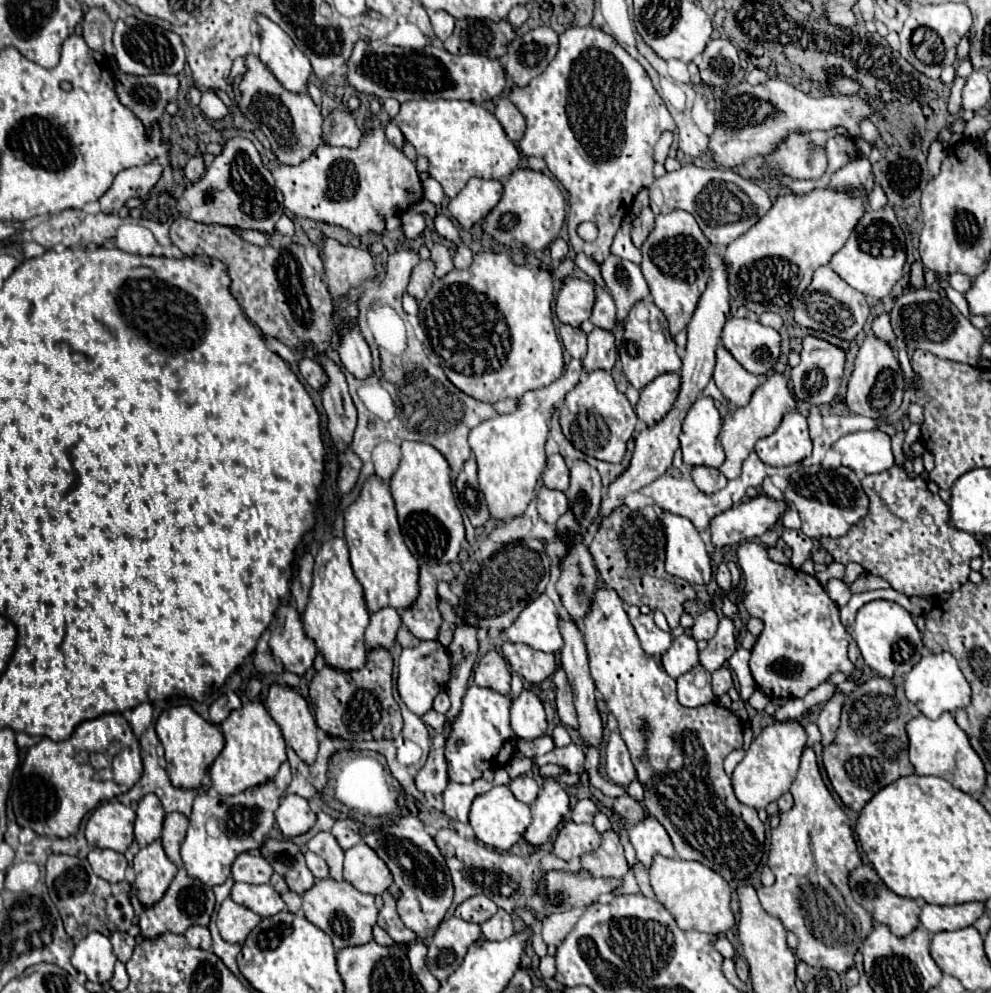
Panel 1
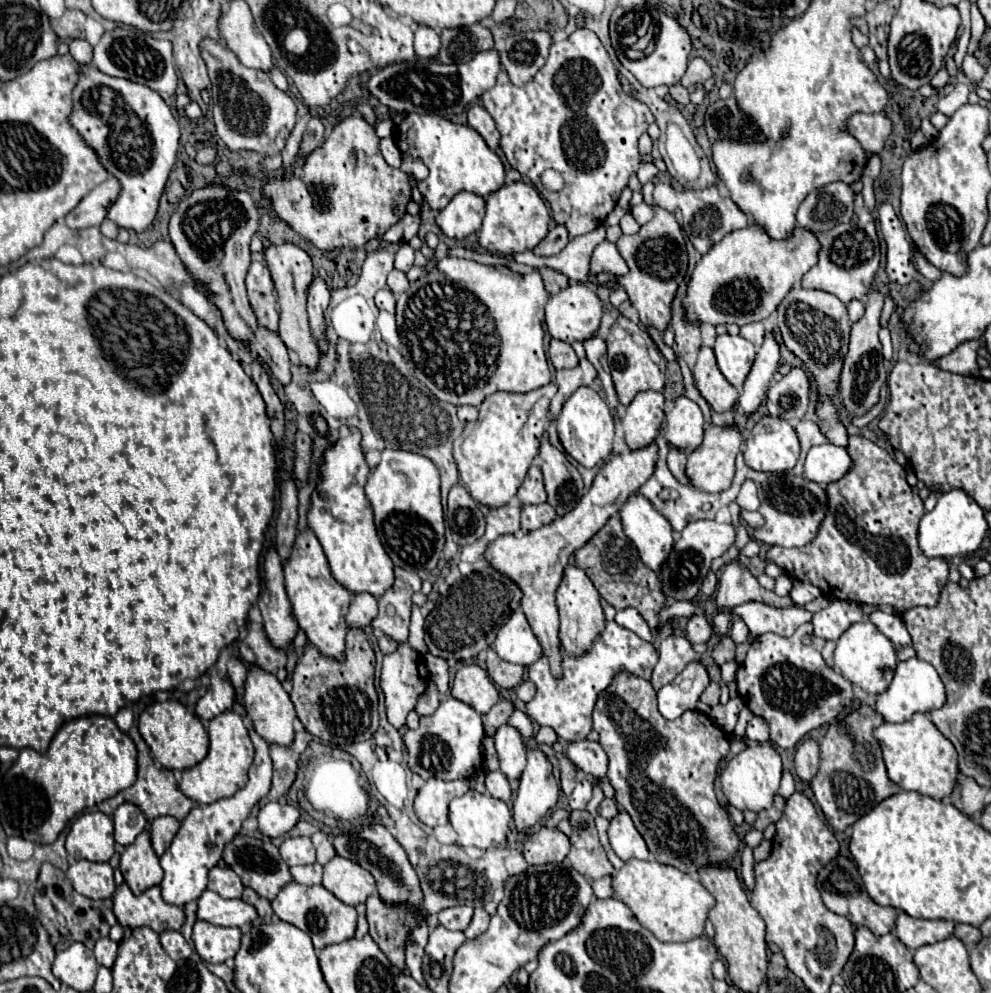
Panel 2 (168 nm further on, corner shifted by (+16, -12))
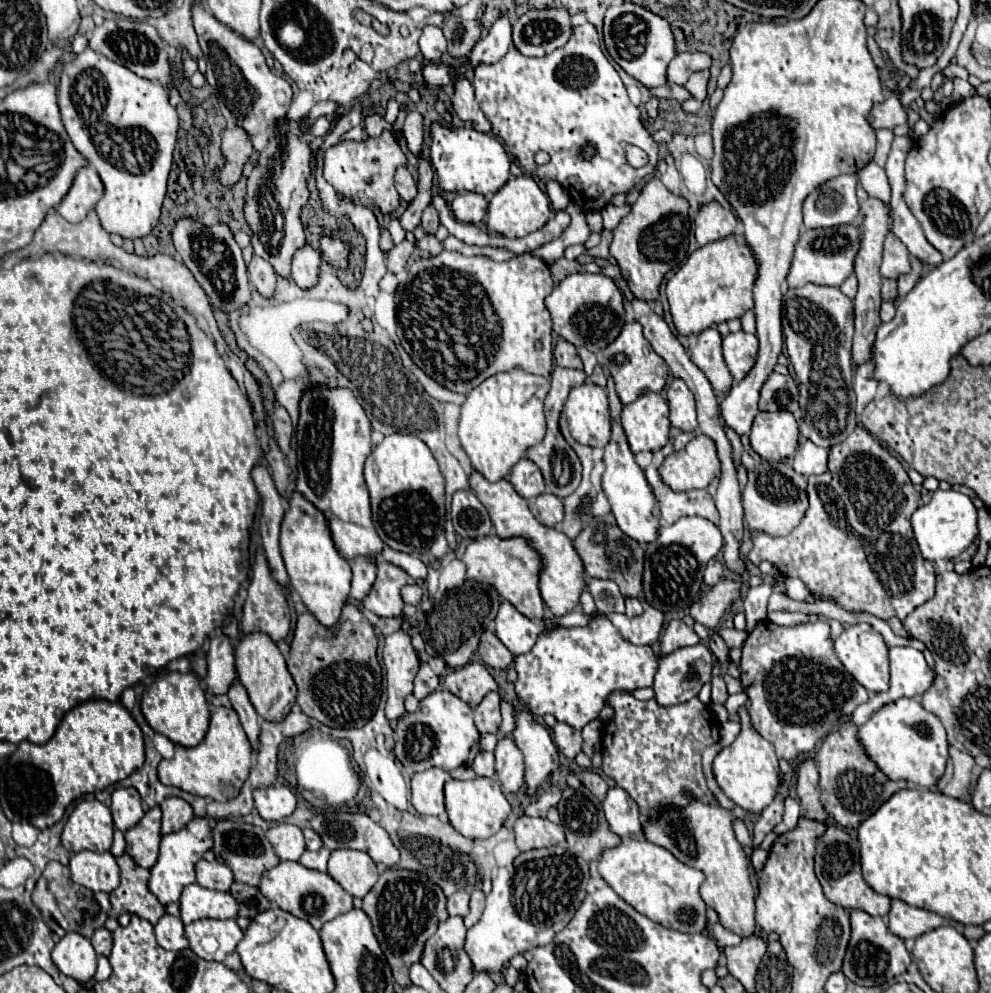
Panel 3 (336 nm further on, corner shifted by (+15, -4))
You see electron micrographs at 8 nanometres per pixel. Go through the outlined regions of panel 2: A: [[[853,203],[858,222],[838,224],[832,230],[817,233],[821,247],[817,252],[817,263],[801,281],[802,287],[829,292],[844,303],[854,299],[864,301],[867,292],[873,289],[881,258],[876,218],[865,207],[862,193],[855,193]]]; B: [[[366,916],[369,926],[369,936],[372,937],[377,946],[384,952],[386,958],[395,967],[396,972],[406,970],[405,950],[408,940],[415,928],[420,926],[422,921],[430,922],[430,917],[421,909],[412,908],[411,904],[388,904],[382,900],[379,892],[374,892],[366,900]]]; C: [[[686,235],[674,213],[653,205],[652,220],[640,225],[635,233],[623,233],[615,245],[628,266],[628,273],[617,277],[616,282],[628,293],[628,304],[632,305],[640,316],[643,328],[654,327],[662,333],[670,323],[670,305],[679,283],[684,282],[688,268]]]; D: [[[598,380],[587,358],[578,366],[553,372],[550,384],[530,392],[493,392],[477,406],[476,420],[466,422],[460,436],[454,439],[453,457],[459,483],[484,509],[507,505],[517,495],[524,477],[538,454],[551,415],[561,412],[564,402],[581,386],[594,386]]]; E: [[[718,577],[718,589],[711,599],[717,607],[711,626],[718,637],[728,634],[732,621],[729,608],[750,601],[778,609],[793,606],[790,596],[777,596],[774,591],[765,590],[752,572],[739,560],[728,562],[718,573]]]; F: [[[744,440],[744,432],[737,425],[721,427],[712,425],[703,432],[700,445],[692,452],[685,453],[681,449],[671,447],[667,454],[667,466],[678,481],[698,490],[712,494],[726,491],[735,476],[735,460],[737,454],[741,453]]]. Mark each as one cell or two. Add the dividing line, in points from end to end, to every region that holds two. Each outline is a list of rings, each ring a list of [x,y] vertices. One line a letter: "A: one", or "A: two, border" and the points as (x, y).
A: one
B: one
C: one
D: two, border (553, 379), (556, 391), (548, 404), (550, 415)
E: one
F: two, border (687, 453), (684, 461), (684, 474), (689, 483)

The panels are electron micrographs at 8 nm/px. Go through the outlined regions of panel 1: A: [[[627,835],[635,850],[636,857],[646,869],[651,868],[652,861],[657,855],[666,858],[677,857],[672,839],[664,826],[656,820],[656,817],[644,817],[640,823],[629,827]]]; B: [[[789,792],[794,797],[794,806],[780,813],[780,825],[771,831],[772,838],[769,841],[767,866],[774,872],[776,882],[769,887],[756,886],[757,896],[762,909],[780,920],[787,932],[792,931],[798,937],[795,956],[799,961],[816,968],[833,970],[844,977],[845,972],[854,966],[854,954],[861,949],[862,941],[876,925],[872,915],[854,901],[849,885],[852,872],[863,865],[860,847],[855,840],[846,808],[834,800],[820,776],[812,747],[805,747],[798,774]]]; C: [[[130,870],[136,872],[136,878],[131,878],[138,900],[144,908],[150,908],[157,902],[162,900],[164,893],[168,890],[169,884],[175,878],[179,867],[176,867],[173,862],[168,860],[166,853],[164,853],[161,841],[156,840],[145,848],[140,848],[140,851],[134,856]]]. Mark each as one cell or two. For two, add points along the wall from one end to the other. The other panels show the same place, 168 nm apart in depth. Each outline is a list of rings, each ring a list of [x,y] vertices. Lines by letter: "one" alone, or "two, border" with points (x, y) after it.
A: one
B: one
C: one

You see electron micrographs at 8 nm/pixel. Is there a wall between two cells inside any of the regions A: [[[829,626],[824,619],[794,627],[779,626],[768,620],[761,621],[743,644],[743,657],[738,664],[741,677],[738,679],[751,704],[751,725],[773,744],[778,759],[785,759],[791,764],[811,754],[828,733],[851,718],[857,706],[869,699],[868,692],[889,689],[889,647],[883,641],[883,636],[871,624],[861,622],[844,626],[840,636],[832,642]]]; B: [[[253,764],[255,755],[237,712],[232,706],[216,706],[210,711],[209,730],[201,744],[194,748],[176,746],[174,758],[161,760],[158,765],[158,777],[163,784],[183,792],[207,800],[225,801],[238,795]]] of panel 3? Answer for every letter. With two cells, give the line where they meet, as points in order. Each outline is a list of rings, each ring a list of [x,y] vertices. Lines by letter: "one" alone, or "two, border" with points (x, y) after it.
A: two, border (833, 642), (832, 647), (836, 658), (845, 670), (868, 691)
B: one

